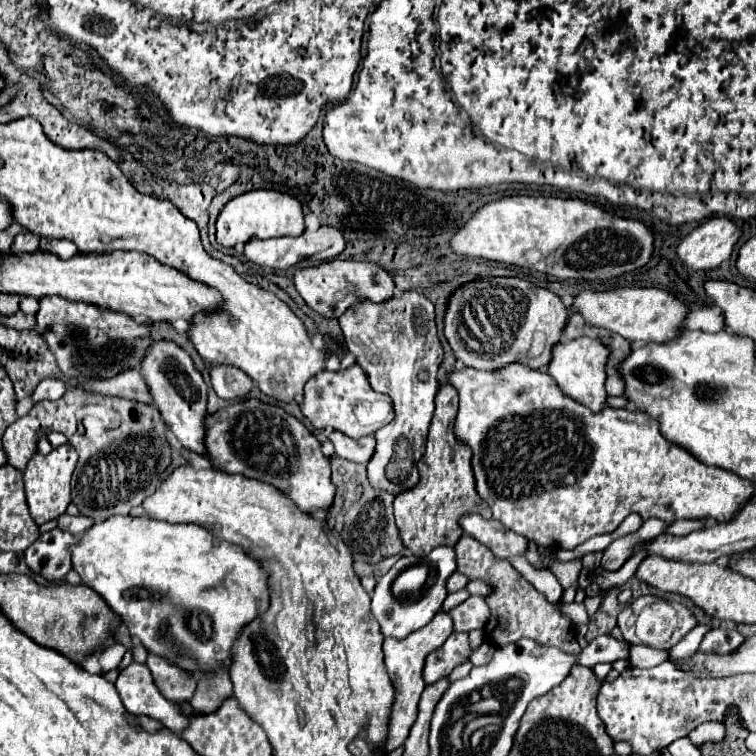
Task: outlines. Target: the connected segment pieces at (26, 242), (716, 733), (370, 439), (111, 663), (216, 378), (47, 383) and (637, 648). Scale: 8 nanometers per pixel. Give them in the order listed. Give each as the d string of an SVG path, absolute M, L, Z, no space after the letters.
M22 232L22 234L18 234L18 236L14 238L14 250L16 250L18 254L36 252L36 250L38 250L38 244L40 244L40 240L38 240L38 236L34 236L32 232Z
M713 721L704 722L704 724L696 726L696 728L688 734L688 738L690 738L696 746L700 746L700 744L704 744L704 742L720 742L724 736L725 724Z
M334 430L330 434L330 440L332 440L338 456L352 460L352 462L362 462L362 464L366 464L372 458L374 446L376 446L374 436L364 436L364 438L354 440L354 438L338 432L338 430Z
M114 642L112 648L106 648L106 650L100 654L100 668L102 668L102 672L114 670L114 668L120 664L124 652L126 652L126 648L124 648L122 644L118 644L118 642Z
M212 366L210 380L212 380L214 392L224 400L242 398L252 388L252 380L248 378L248 374L244 374L242 370L236 370L234 366Z
M46 378L40 382L40 386L36 386L36 390L32 392L32 402L40 402L40 400L58 400L62 394L66 392L66 384L62 380L56 378Z
M631 645L629 662L632 667L649 669L668 660L668 650L658 650L645 645Z

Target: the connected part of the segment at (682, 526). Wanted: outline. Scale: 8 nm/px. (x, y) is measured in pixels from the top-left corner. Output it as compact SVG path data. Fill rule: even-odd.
M674 520L668 526L668 532L670 534L690 534L696 528L704 528L704 524L706 524L706 520Z

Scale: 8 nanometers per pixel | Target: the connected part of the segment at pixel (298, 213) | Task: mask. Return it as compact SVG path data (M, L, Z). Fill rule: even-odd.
M250 190L232 198L218 214L216 240L222 246L232 248L234 244L246 244L252 238L276 238L276 236L300 236L304 232L302 206L290 194L276 190Z

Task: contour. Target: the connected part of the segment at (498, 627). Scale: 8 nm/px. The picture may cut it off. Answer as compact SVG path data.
M462 536L454 550L458 572L462 572L468 580L484 580L490 586L490 594L486 596L486 604L490 606L490 618L484 626L484 636L492 646L502 648L520 638L530 638L544 646L562 648L568 654L580 652L572 622L558 614L554 610L554 604L550 604L544 594L540 594L520 572L516 572L508 560L496 558L484 544L476 542L470 536Z

